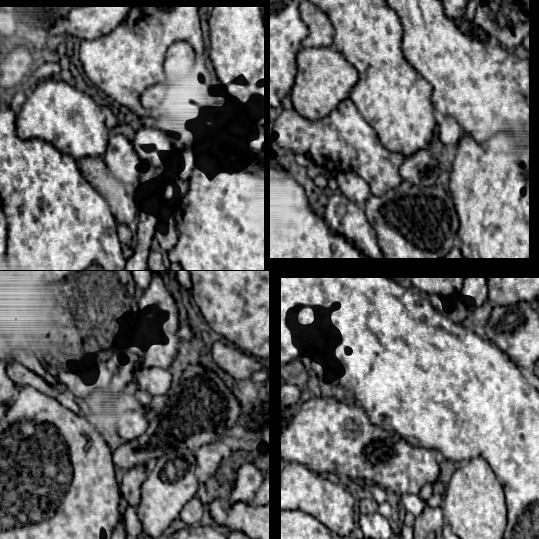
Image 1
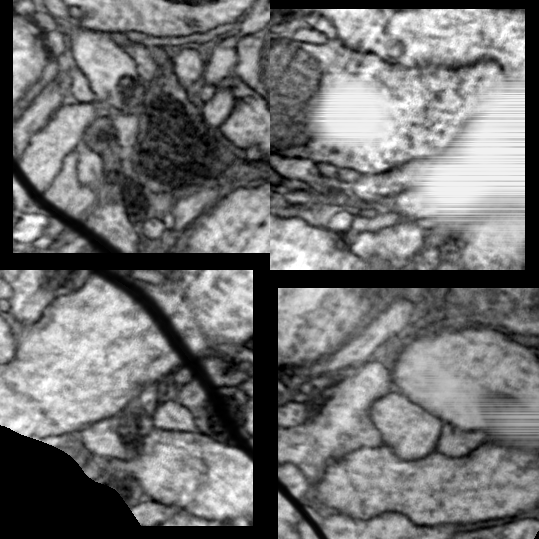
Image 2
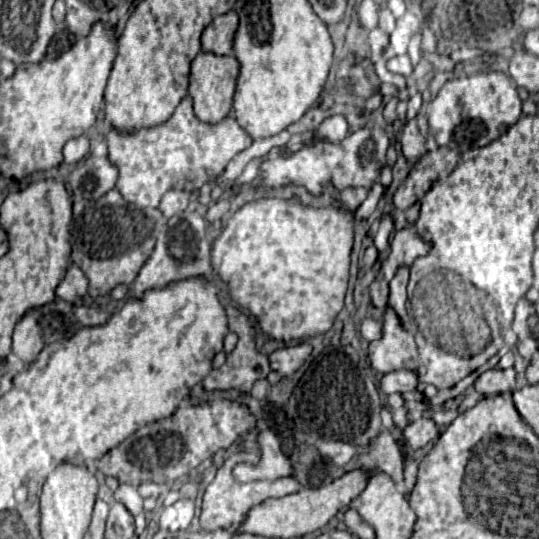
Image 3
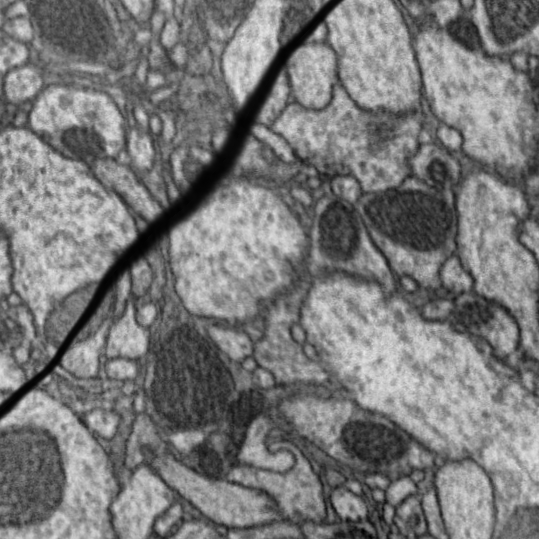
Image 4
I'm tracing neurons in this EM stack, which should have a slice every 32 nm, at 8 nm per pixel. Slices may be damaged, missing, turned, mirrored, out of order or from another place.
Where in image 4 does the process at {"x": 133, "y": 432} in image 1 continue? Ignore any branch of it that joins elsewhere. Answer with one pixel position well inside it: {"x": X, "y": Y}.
{"x": 105, "y": 425}

